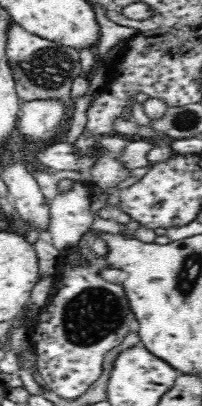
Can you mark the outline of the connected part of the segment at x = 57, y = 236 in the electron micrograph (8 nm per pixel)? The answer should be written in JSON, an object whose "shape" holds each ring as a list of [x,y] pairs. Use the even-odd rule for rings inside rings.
{"shape":[[[75,181],[74,183],[74,190],[58,194],[49,205],[50,241],[59,252],[67,245],[76,244],[94,221],[87,194],[90,184]]]}

